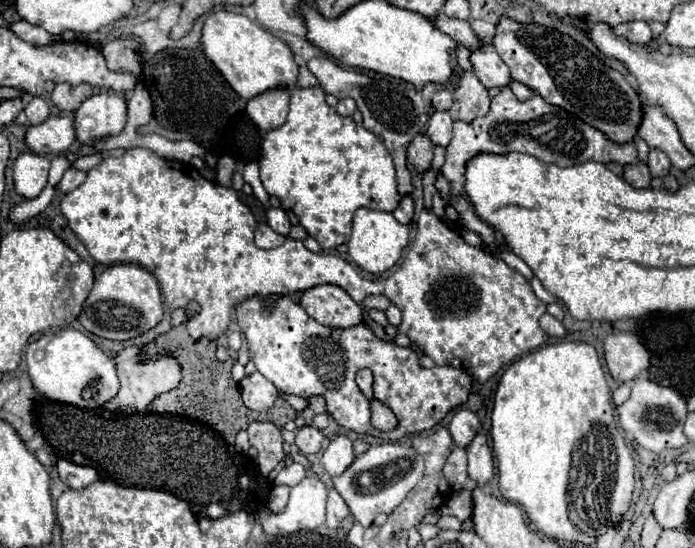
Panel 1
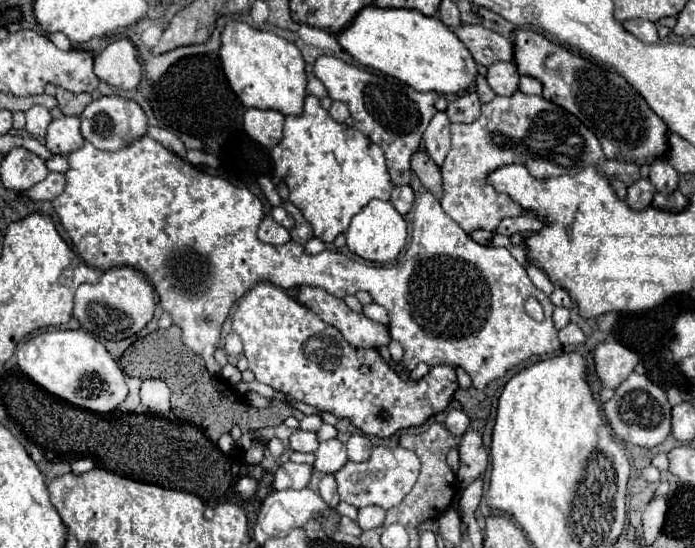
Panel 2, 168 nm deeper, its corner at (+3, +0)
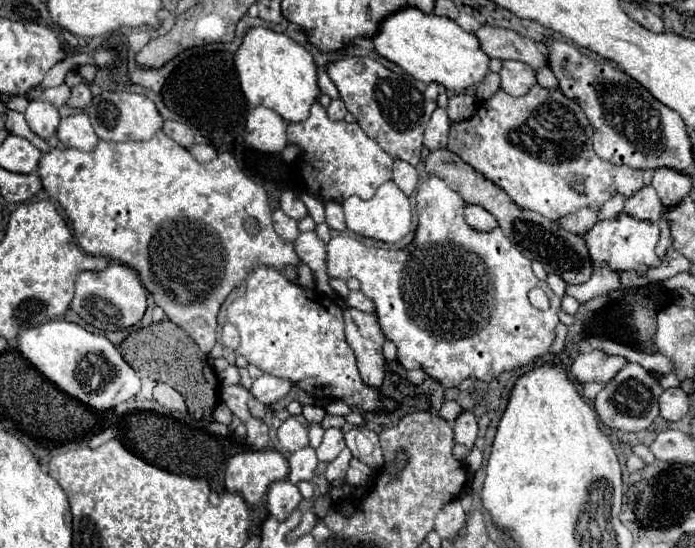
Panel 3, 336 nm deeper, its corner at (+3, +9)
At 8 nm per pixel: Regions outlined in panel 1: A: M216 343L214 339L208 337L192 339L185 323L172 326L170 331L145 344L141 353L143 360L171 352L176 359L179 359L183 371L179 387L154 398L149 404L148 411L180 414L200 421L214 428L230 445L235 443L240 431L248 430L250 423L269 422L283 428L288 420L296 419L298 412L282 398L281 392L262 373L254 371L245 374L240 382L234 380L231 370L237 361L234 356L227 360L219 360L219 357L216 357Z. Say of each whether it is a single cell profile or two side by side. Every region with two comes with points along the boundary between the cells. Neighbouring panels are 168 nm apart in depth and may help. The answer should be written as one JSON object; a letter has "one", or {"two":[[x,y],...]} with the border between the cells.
{"A":{"two":[[239,382],[238,391],[240,398],[251,410],[266,410],[281,397]]}}

